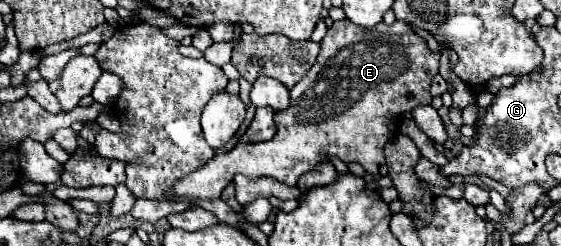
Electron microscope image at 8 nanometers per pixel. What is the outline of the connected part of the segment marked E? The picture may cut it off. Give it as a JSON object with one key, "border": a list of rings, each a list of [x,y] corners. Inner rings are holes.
{"border":[[[347,18],[333,22],[325,38],[321,40],[321,50],[315,64],[303,76],[303,80],[291,88],[291,106],[287,110],[275,112],[277,134],[273,136],[273,140],[259,144],[237,144],[231,152],[215,154],[193,174],[177,180],[173,188],[165,192],[165,196],[173,202],[189,204],[195,204],[197,200],[217,200],[237,172],[249,178],[273,176],[287,186],[295,186],[301,174],[313,170],[321,162],[327,162],[329,156],[337,156],[345,164],[359,162],[367,174],[379,174],[379,166],[385,164],[383,148],[397,136],[401,116],[417,104],[431,104],[429,84],[439,72],[439,56],[441,54],[433,52],[427,42],[413,30],[413,26],[405,22],[395,22],[391,26],[379,22],[373,28],[357,26]]]}

